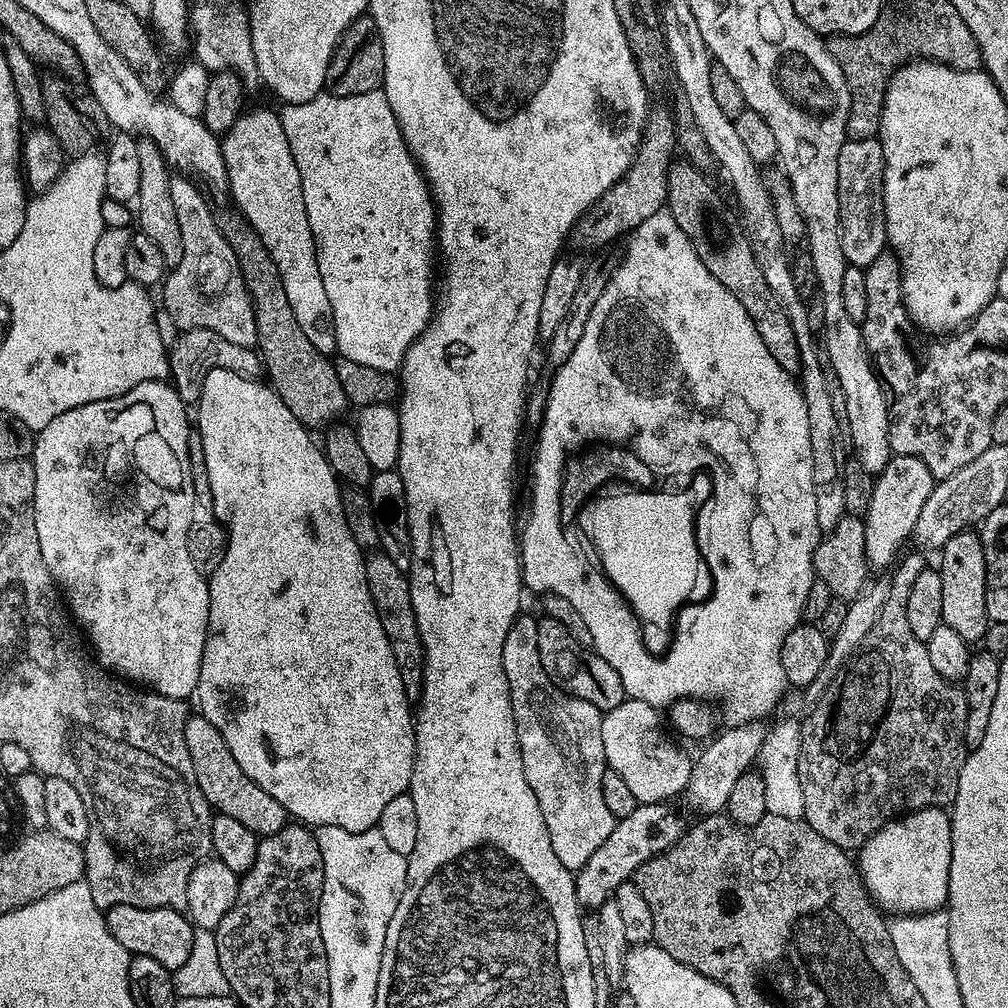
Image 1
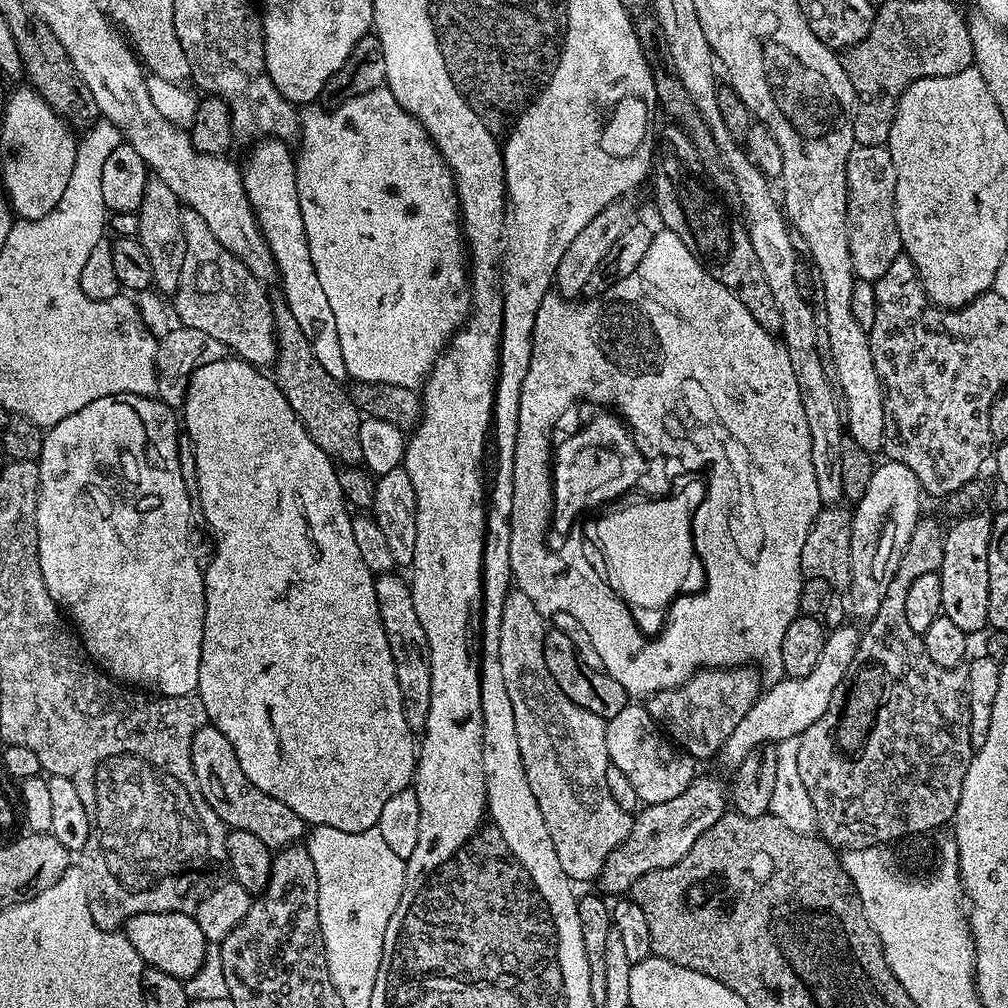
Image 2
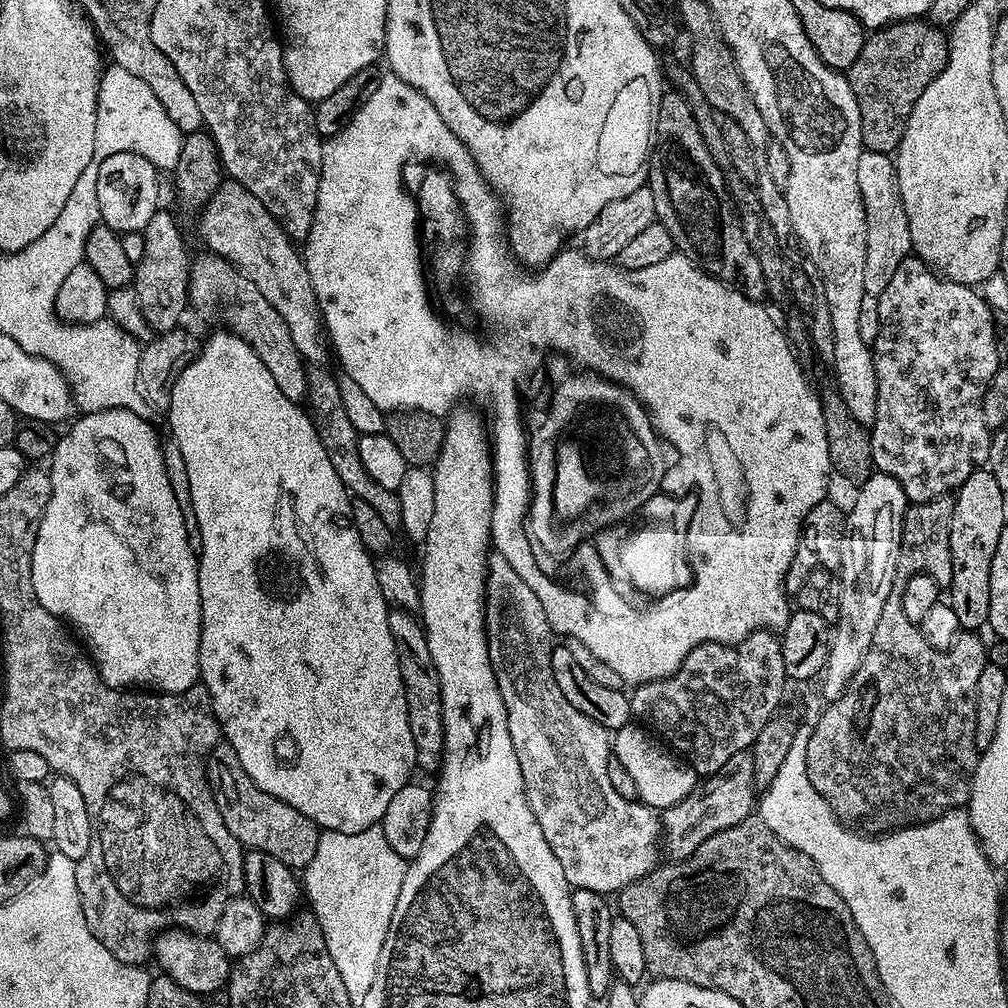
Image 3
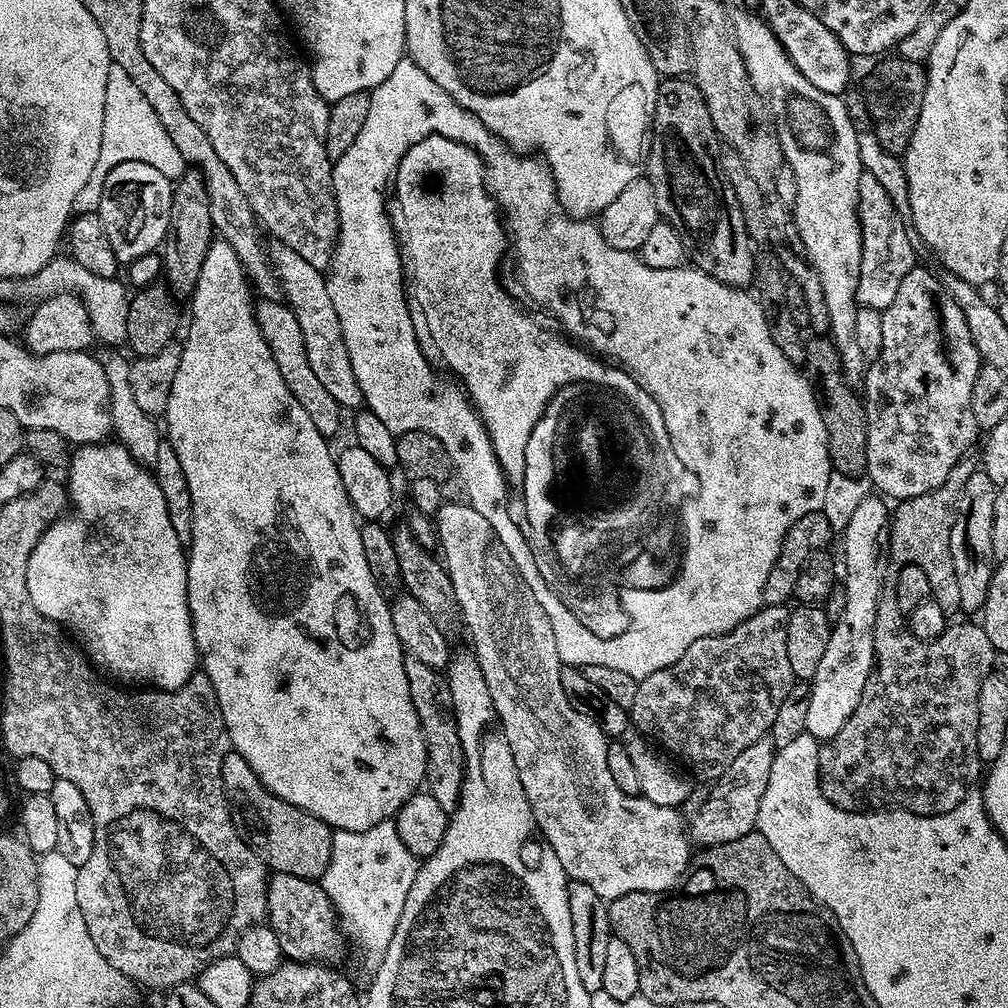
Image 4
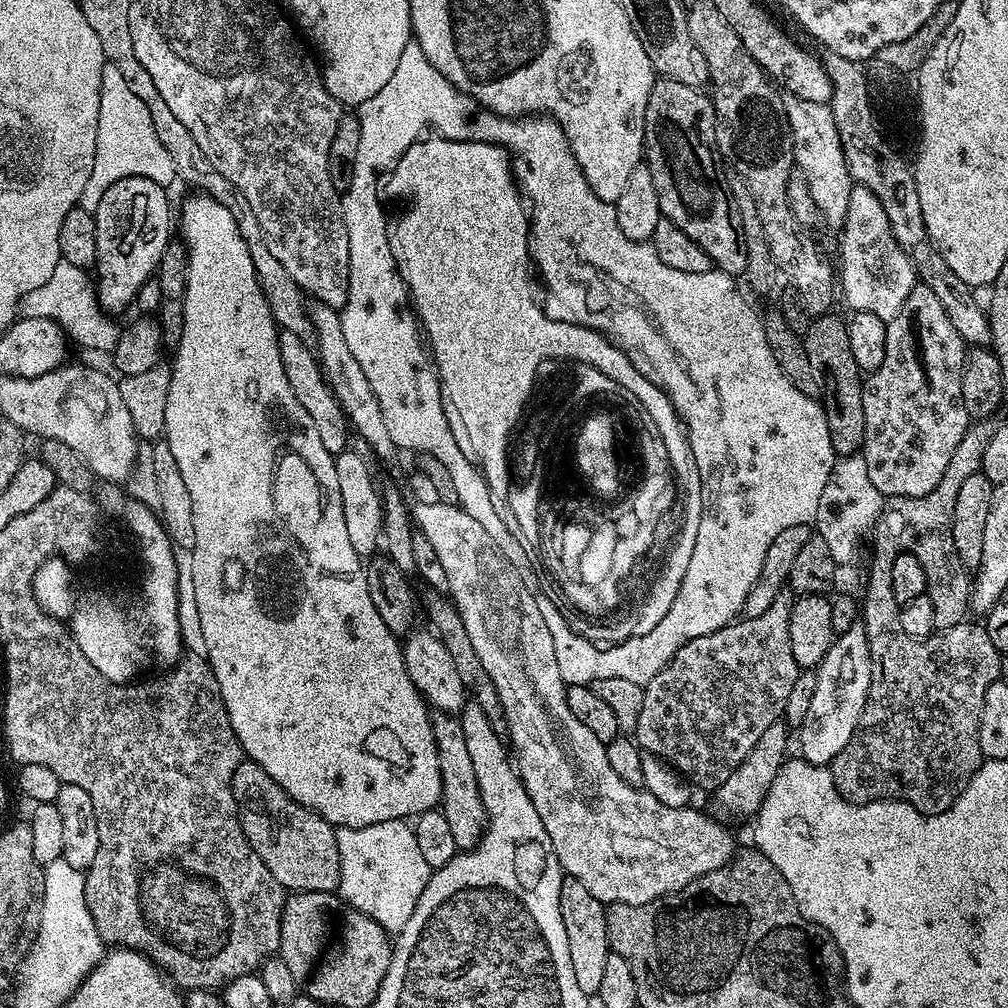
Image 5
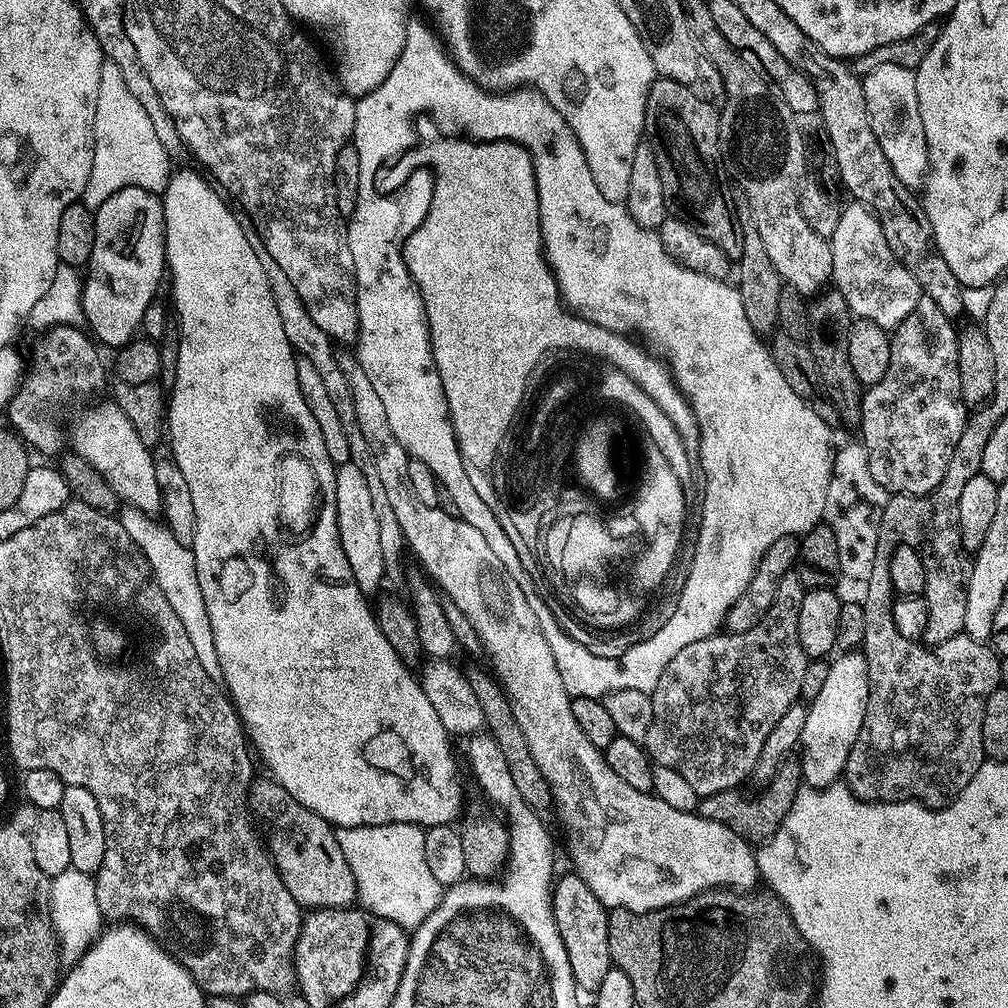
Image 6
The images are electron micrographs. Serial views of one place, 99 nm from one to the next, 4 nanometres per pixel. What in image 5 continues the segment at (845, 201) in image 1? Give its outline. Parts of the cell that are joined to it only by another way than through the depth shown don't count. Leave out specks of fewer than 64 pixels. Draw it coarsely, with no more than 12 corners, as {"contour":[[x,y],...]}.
{"contour":[[853,187],[838,288],[885,322],[918,277],[882,202]]}

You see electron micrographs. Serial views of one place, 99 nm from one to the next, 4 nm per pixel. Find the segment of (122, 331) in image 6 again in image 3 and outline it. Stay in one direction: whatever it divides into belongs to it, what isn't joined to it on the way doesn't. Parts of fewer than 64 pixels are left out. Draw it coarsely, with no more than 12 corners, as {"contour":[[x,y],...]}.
{"contour":[[137,152],[98,166],[102,223],[143,233],[161,207],[156,165]]}

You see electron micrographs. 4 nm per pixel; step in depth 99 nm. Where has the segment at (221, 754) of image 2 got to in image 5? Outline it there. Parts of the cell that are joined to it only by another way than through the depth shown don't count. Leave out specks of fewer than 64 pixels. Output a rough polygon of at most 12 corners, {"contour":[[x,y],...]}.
{"contour":[[253,760],[232,793],[281,888],[335,893],[336,828]]}

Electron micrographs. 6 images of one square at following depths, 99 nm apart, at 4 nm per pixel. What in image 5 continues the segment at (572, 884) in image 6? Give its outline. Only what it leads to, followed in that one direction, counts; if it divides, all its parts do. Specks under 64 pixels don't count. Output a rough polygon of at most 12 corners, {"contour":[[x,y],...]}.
{"contour":[[582,882],[560,891],[570,966],[599,993],[609,954],[606,906]]}

